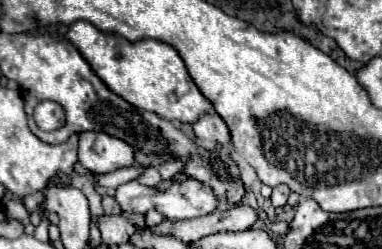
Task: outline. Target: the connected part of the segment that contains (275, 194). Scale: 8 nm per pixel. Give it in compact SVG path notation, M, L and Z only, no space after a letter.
M278 185L278 187L272 189L272 197L270 197L270 201L272 201L274 207L282 207L282 205L286 205L288 195L290 195L290 189L288 189L286 185Z

